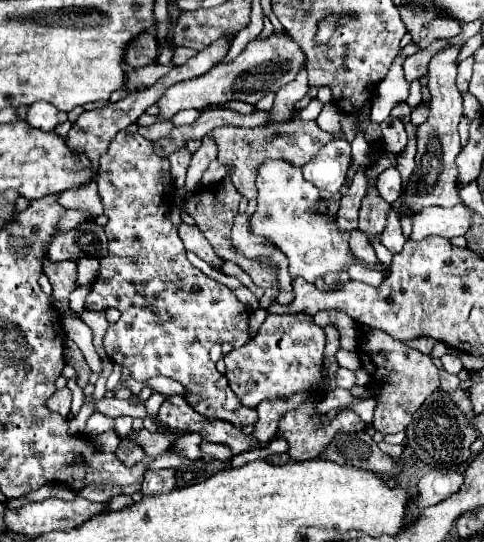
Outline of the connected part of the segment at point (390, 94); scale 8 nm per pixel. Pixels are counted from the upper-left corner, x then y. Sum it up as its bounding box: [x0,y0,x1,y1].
[370,55,410,123]

